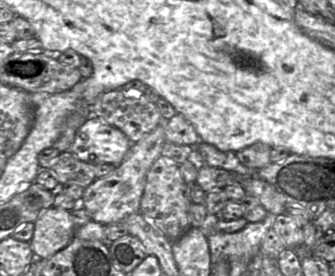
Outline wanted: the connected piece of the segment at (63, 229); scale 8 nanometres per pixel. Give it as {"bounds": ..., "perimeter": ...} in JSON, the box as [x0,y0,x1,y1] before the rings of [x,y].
{"bounds":[31,207,76,259],"perimeter":[[[50,207],[34,222],[31,248],[37,259],[46,259],[66,247],[75,236],[76,226],[71,213]]]}

